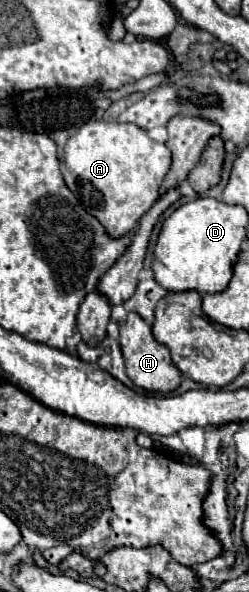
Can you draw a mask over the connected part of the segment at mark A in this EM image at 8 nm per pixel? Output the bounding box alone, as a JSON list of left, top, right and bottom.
[63,121,171,239]

